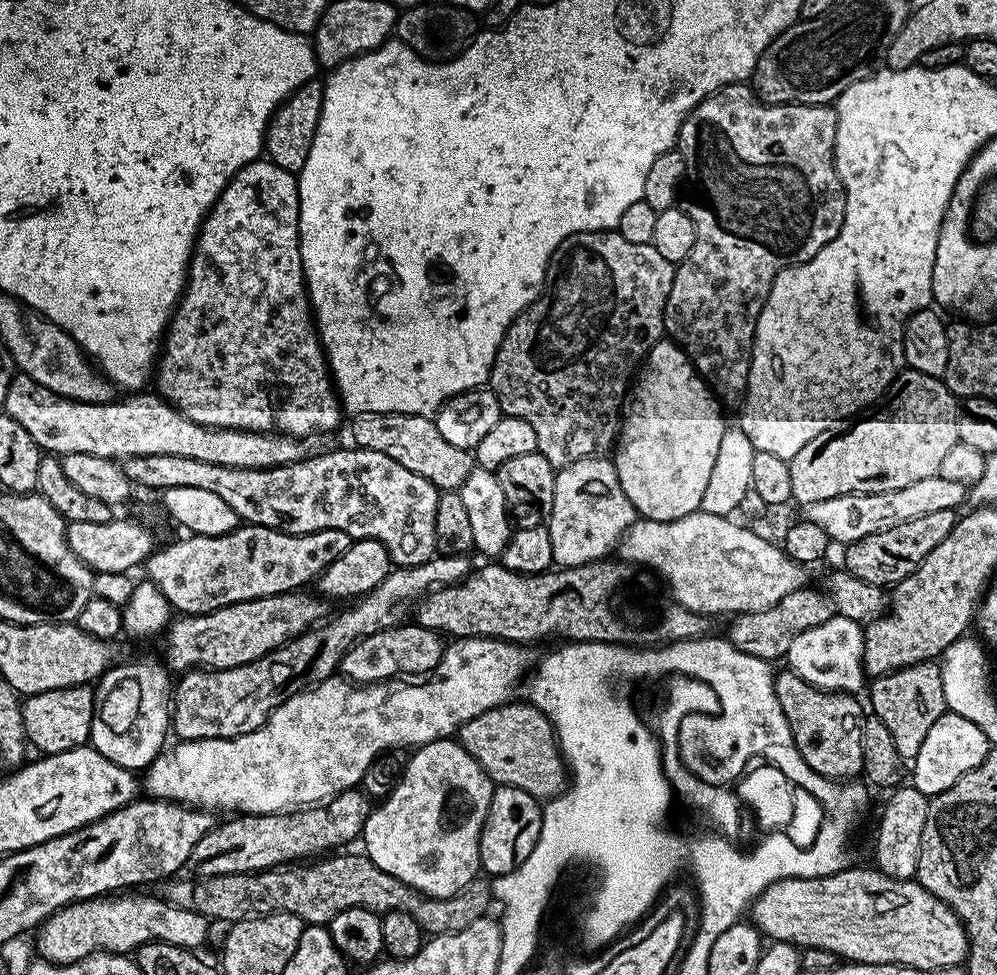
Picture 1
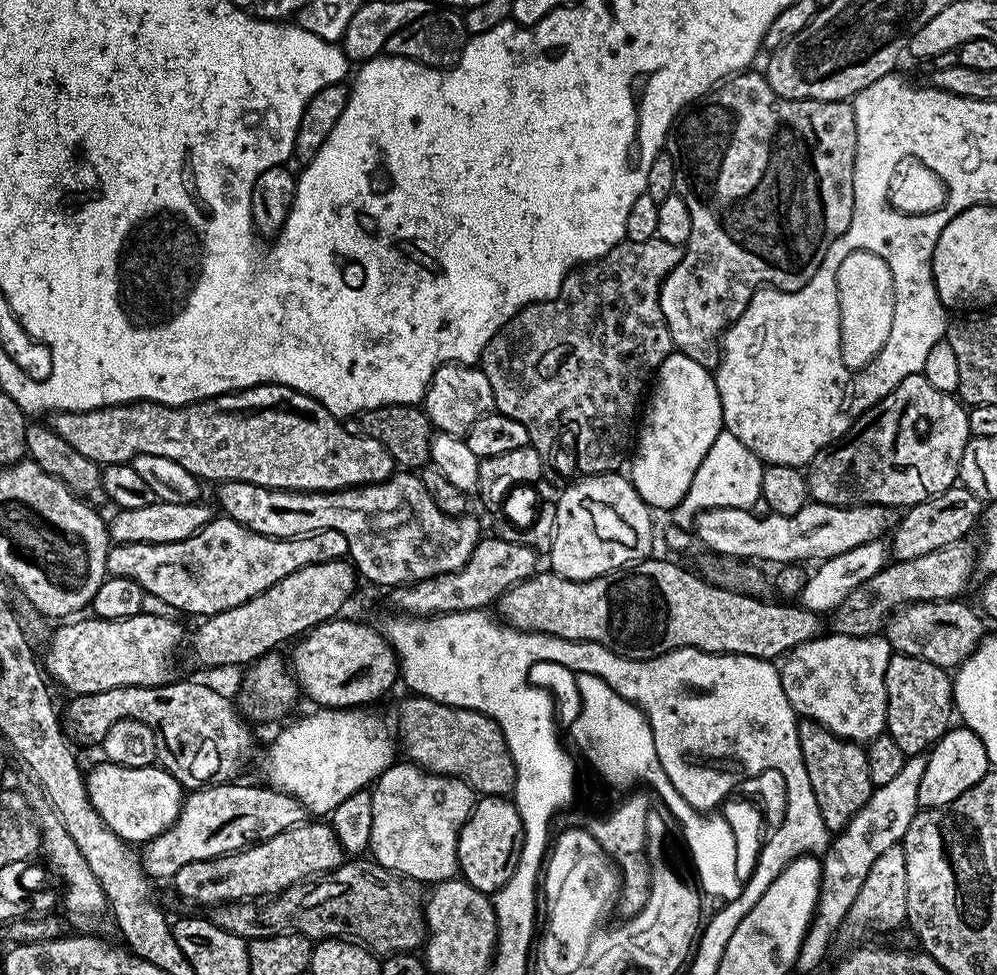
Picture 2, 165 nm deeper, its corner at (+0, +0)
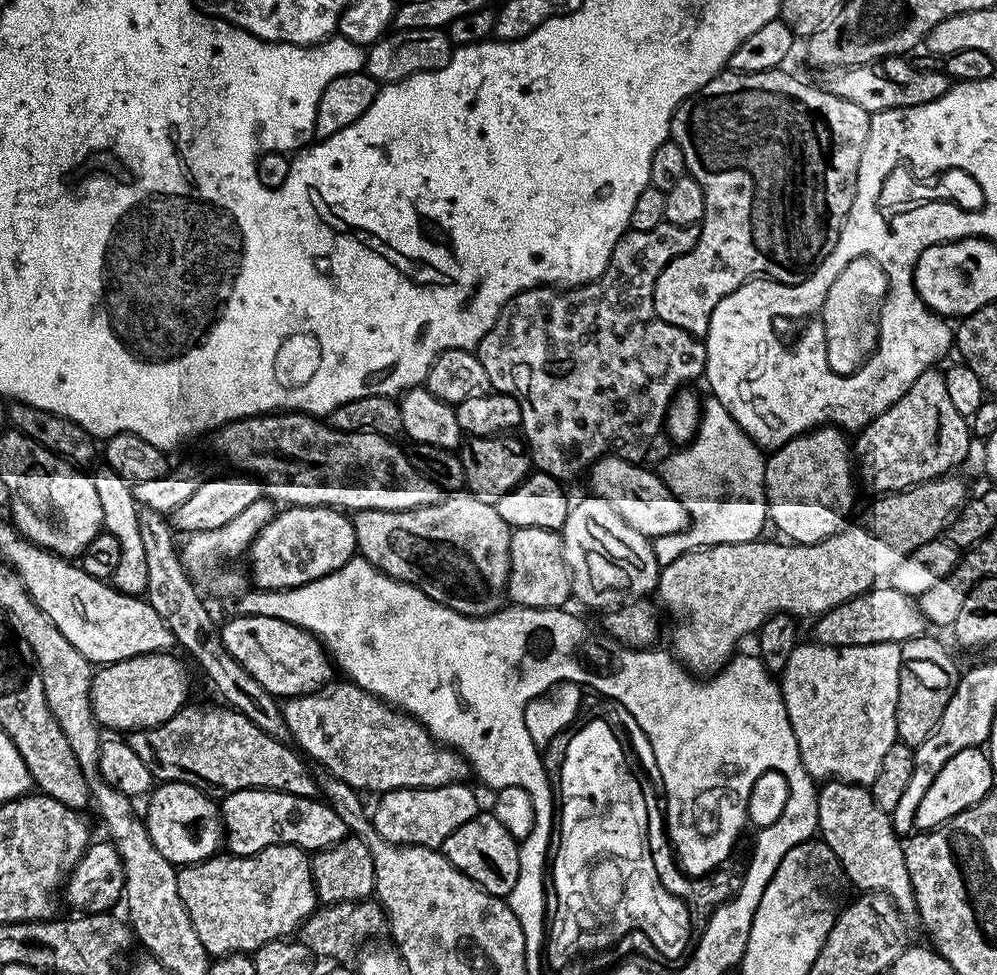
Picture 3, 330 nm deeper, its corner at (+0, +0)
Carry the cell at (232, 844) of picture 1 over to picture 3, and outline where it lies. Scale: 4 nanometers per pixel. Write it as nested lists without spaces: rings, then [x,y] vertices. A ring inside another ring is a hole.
[[[275,844],[253,856],[217,854],[211,860],[181,867],[177,880],[178,892],[194,930],[212,958],[232,953],[254,954],[266,942],[291,937],[318,907],[309,853],[293,844]]]

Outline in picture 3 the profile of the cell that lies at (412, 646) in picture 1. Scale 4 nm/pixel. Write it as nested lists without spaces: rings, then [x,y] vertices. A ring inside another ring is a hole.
[[[239,614],[233,616],[233,620],[219,625],[218,633],[222,646],[256,682],[266,686],[271,696],[277,698],[305,696],[308,692],[318,692],[333,683],[333,657],[312,632],[307,632],[290,622],[282,622],[282,618]]]

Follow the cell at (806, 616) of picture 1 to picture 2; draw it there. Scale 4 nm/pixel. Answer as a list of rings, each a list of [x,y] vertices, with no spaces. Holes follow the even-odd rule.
[[[967,539],[954,542],[950,546],[942,546],[942,550],[934,550],[930,554],[922,554],[922,558],[910,558],[909,560],[896,560],[889,563],[874,578],[866,578],[858,590],[854,590],[839,604],[832,609],[830,619],[832,619],[831,631],[837,636],[875,636],[885,627],[888,617],[897,608],[905,604],[931,604],[933,600],[955,600],[961,594],[968,578],[972,574],[972,567],[978,560],[978,552],[968,545]]]

